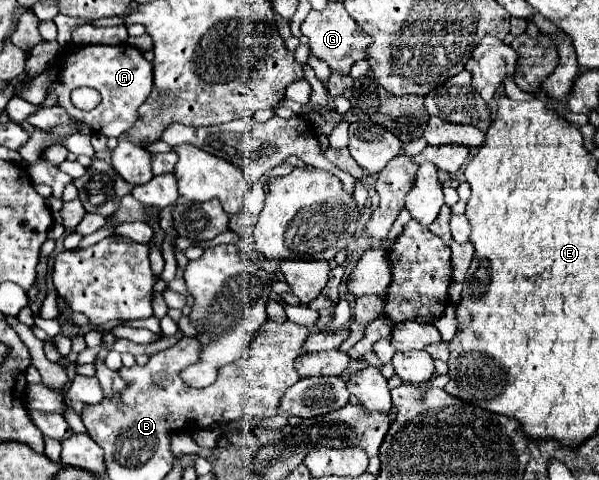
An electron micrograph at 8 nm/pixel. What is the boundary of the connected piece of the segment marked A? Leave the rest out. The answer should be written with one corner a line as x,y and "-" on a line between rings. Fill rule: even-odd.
85,45
77,51
61,55
61,61
55,65
55,79
47,85
47,91
53,91
57,97
57,105
67,109
73,123
69,125
57,125
51,129
45,129
49,139
45,139
45,149
55,145
57,141
63,141
67,135
79,133
79,123
87,125
93,133
101,133
105,137
119,137
127,129
133,127
137,121
137,109
139,105
149,97
153,87
153,67
151,63
141,55
139,49
131,45
-
75,87
95,87
101,93
101,103
93,111
79,111
73,107
69,95

